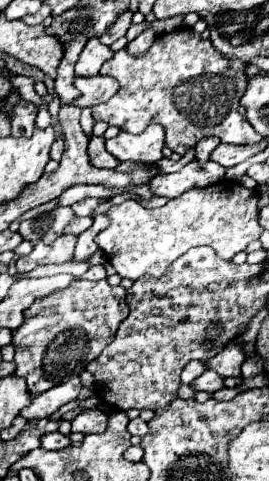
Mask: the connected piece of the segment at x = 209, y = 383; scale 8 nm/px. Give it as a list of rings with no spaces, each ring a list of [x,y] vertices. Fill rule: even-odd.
[[[205,370],[197,380],[193,380],[193,388],[195,390],[205,390],[205,392],[217,392],[225,386],[225,378],[217,376],[217,372],[213,370]]]

